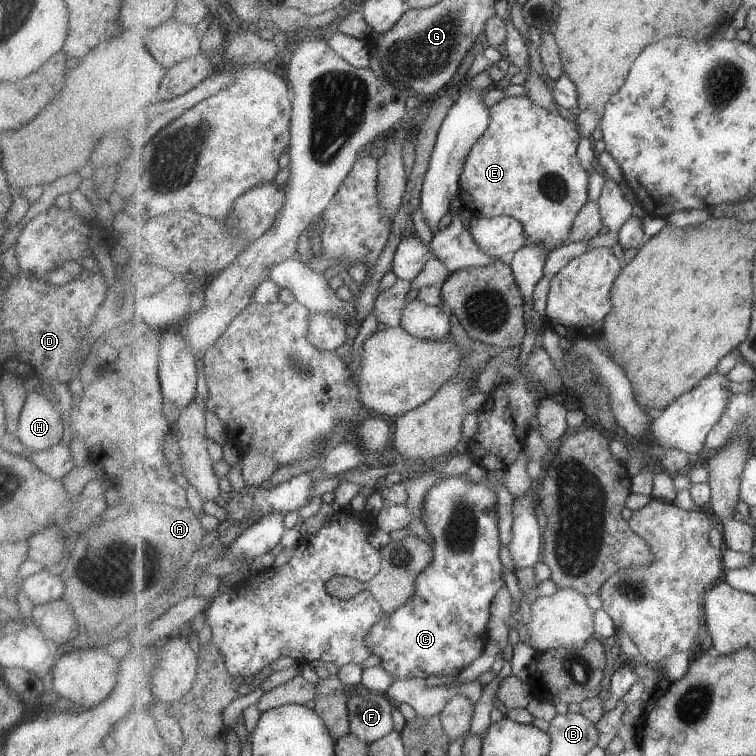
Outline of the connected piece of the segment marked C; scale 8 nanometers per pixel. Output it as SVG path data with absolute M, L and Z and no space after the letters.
M460 474L459 476L450 476L449 478L444 478L443 480L438 479L435 481L433 486L427 490L423 500L423 506L425 506L425 516L423 520L427 525L427 530L431 532L430 545L435 551L435 558L433 562L427 566L424 572L419 574L417 578L417 596L413 600L409 600L405 606L401 606L397 612L393 614L385 614L383 620L379 624L375 624L371 628L371 636L367 638L369 646L373 648L373 654L378 656L381 660L380 665L389 672L393 674L396 679L401 680L421 680L424 682L428 677L431 676L455 676L459 672L467 668L472 662L475 662L481 654L485 645L490 640L490 622L493 618L493 600L497 598L497 592L505 586L505 580L503 580L503 564L499 560L499 550L503 549L504 545L501 542L501 532L500 532L500 520L499 512L497 512L497 494L495 493L495 488L489 486L489 482L485 479L479 482L467 482L465 477Z

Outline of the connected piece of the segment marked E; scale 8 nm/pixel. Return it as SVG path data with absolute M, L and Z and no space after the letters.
M529 95L504 97L490 108L491 122L467 157L459 180L459 198L474 216L507 215L525 226L526 244L543 244L547 256L571 236L573 222L589 200L590 178L577 158L578 122L537 106Z

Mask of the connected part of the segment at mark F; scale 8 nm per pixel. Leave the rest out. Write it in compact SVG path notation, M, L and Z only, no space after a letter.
M368 691L352 695L348 702L350 732L369 744L393 732L393 709L397 705L386 694Z

